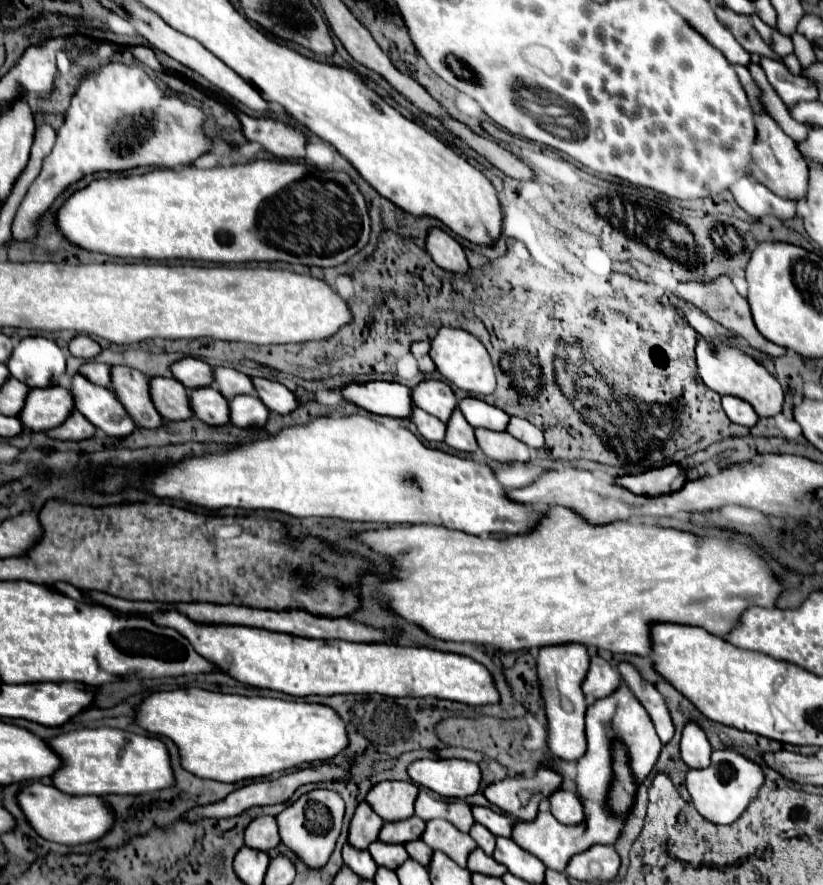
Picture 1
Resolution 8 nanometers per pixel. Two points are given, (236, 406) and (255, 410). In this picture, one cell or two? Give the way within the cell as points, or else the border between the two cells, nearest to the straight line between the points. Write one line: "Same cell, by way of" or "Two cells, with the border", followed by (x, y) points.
Same cell, by way of (251, 401)

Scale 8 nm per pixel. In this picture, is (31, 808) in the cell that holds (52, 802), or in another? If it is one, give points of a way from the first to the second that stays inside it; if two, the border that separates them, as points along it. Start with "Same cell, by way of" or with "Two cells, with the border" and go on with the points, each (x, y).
Same cell, by way of (41, 806)

